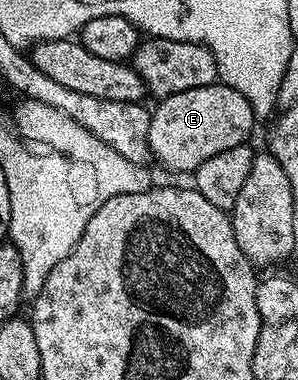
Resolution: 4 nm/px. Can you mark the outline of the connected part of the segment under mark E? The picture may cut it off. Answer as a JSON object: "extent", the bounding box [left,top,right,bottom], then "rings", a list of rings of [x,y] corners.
{"extent":[149,81,257,173],"rings":[[[218,81],[205,85],[201,89],[185,89],[185,93],[173,93],[173,97],[162,100],[159,108],[151,111],[149,121],[149,149],[151,159],[159,162],[161,166],[168,167],[171,171],[187,171],[193,173],[209,157],[216,153],[225,153],[225,149],[244,146],[248,142],[251,130],[257,126],[257,120],[249,101],[237,93],[237,89],[229,89]]]}

